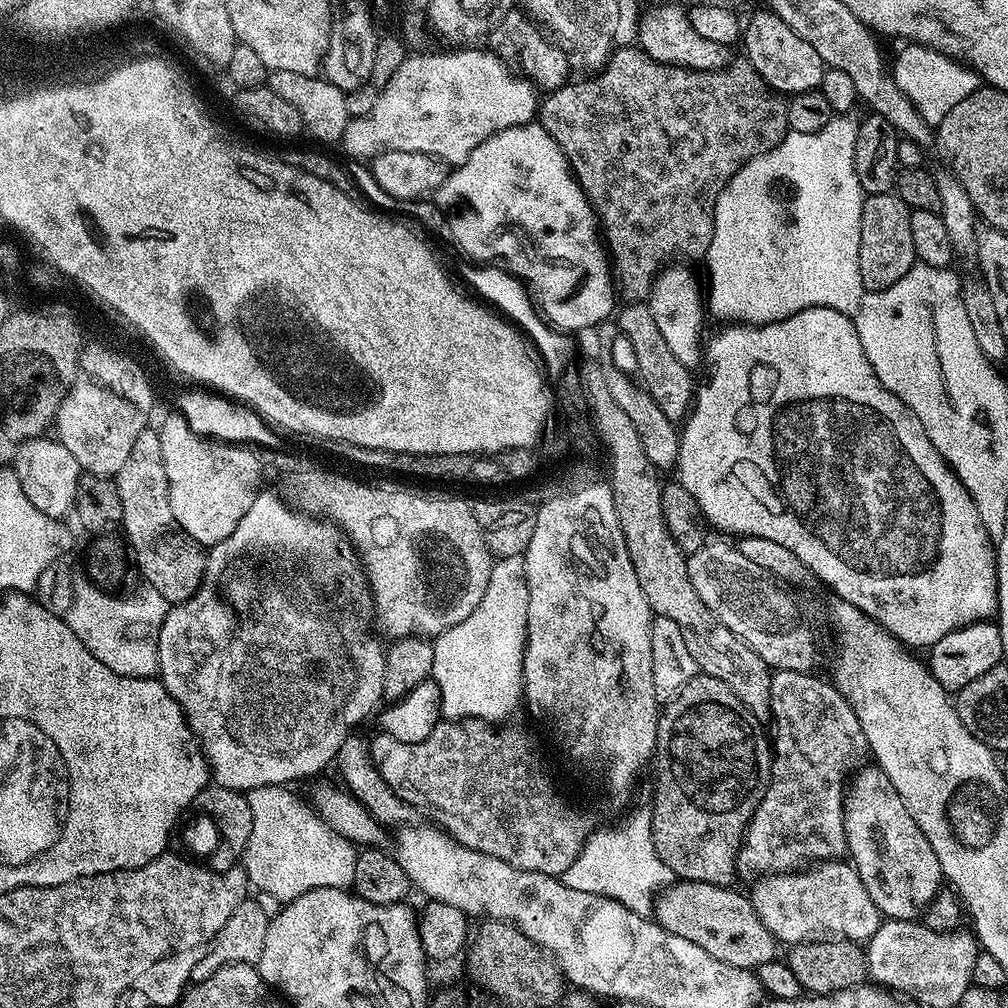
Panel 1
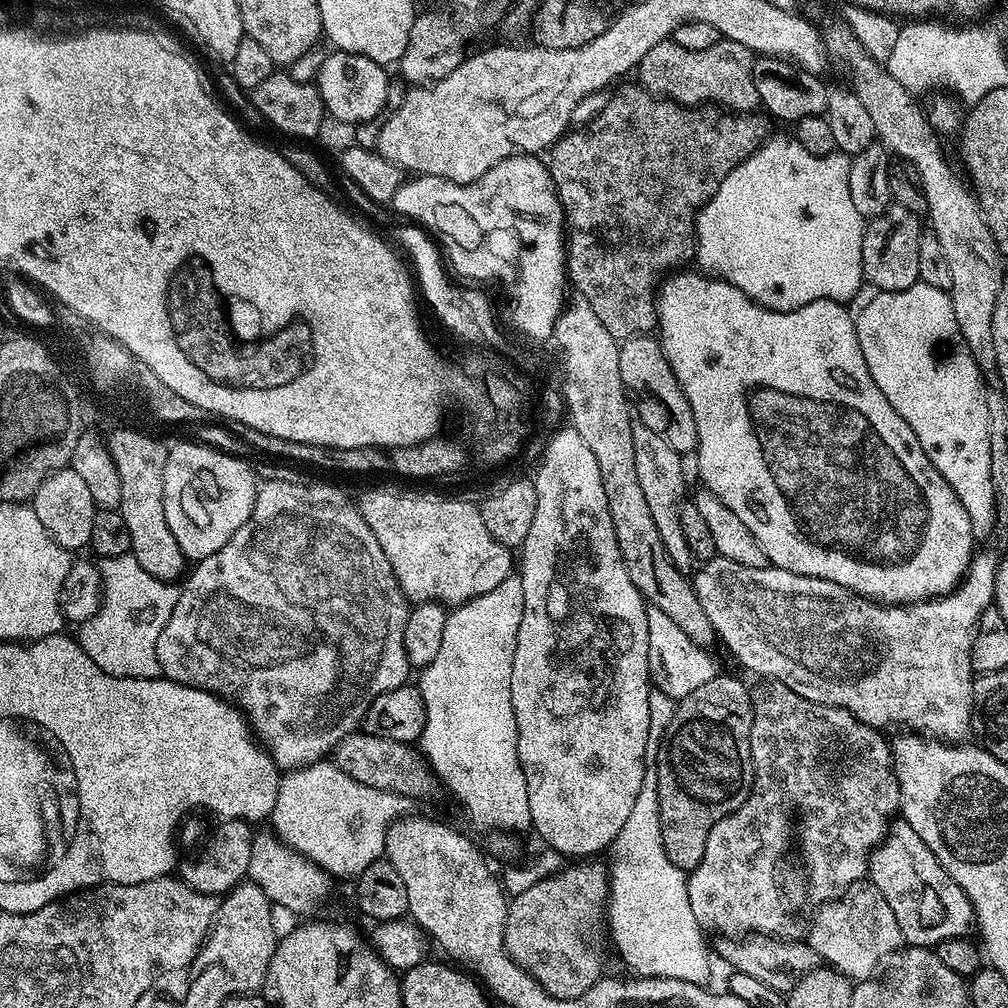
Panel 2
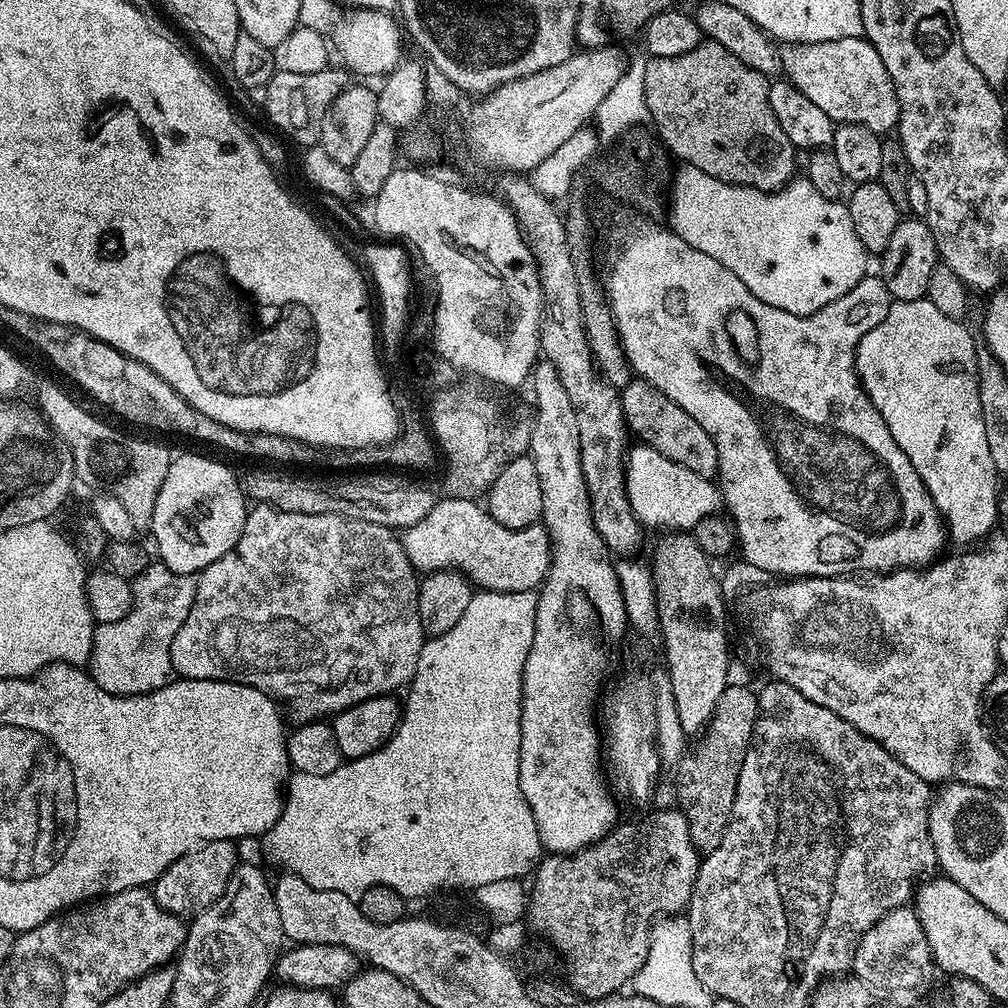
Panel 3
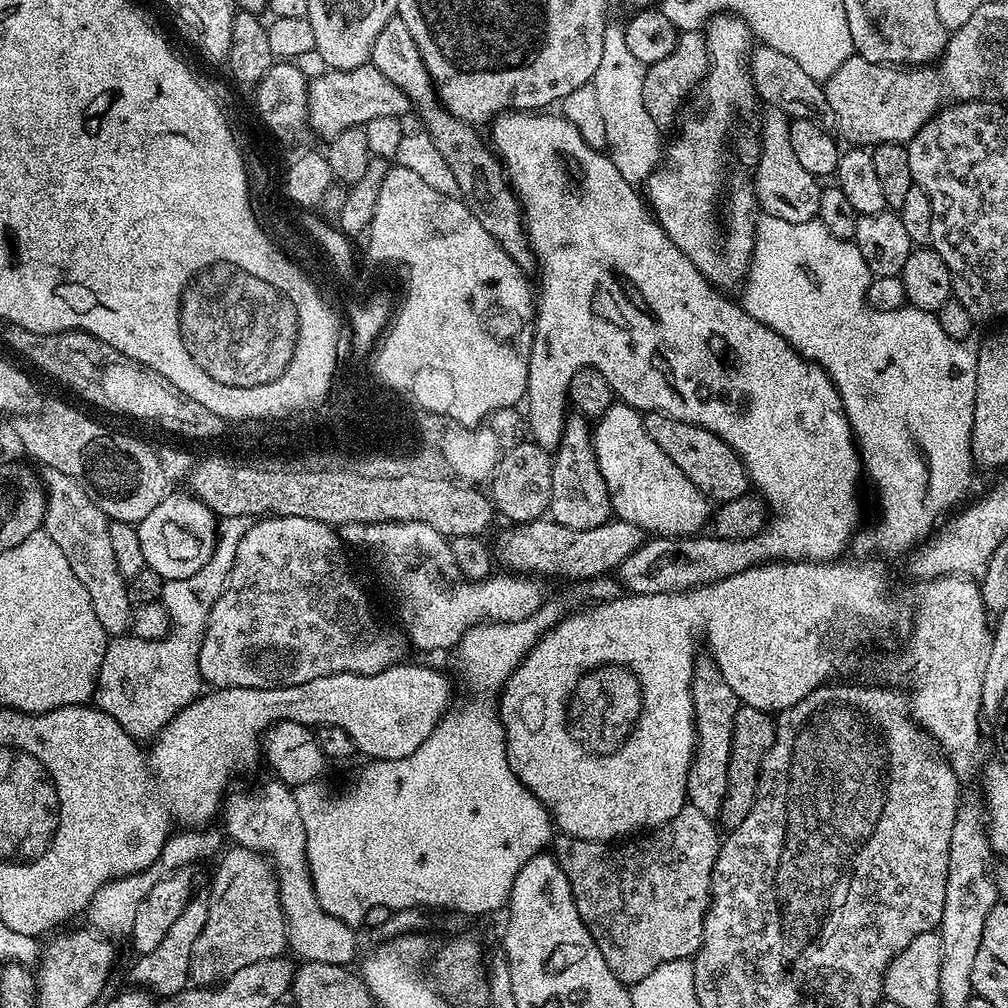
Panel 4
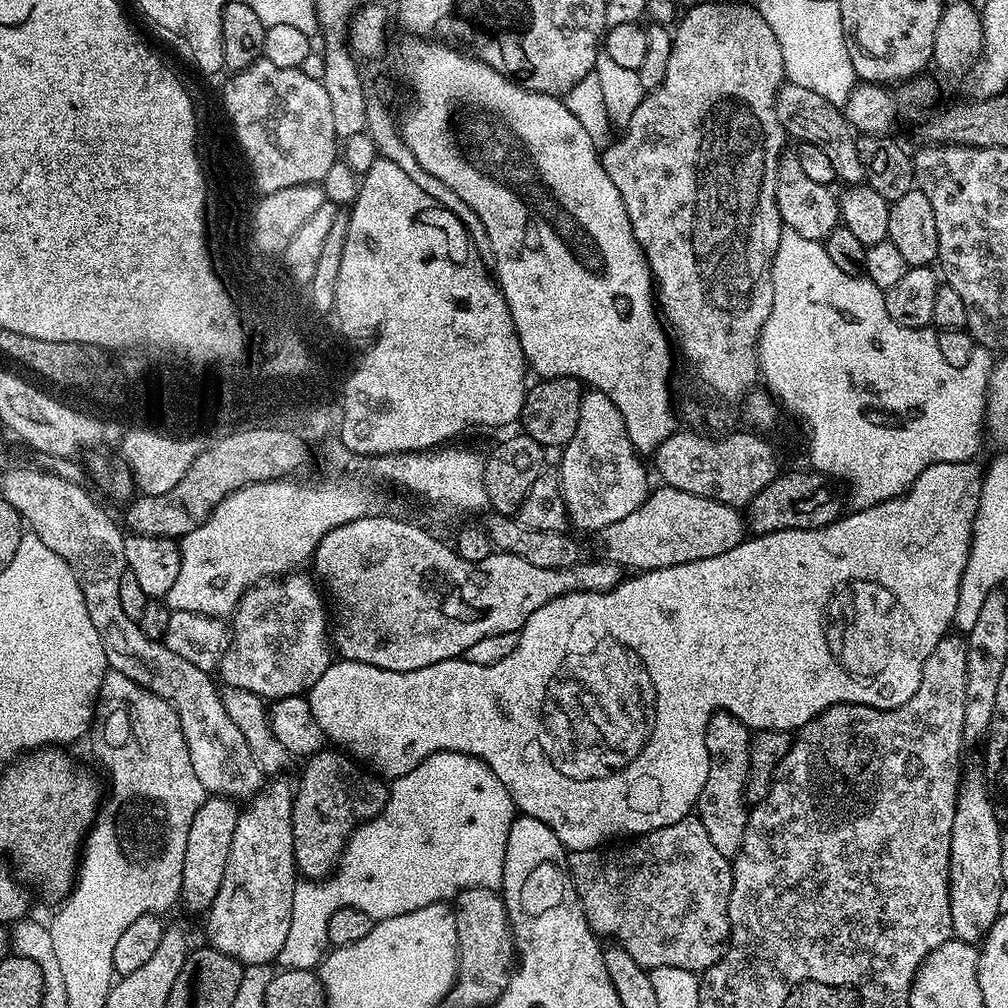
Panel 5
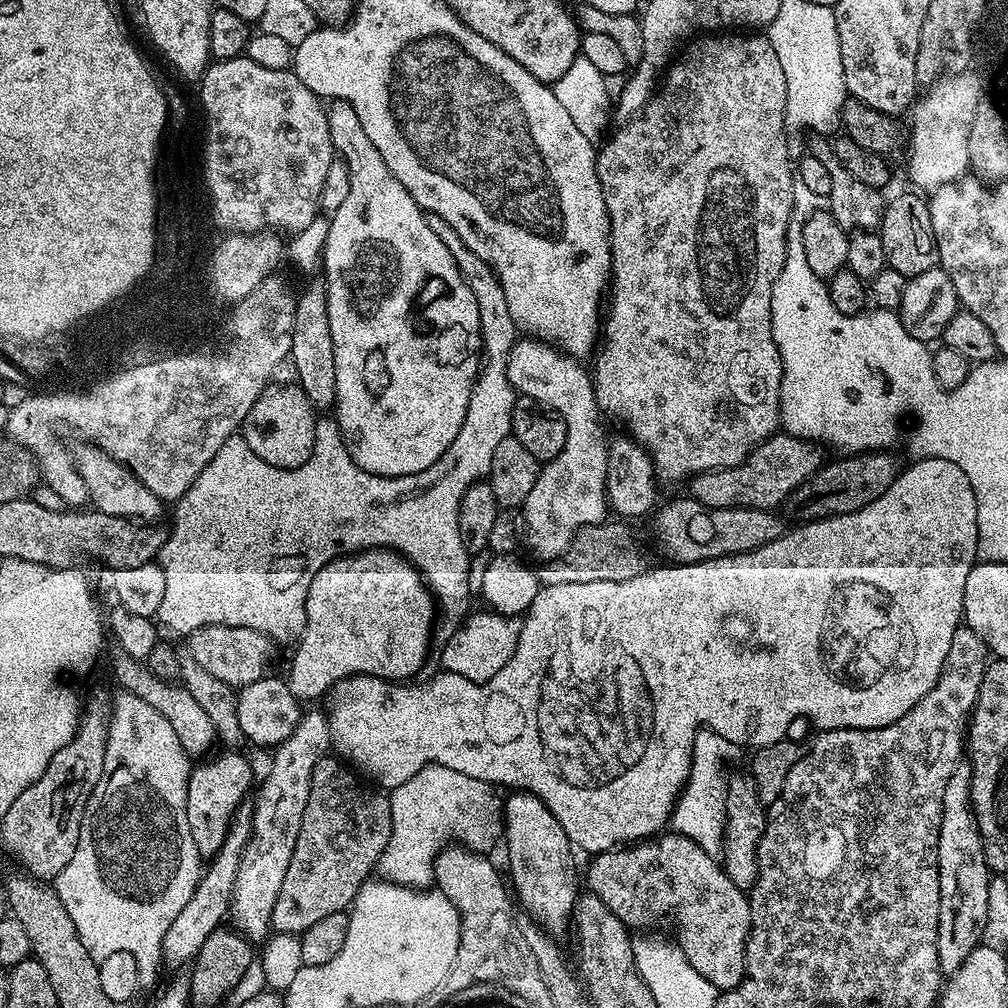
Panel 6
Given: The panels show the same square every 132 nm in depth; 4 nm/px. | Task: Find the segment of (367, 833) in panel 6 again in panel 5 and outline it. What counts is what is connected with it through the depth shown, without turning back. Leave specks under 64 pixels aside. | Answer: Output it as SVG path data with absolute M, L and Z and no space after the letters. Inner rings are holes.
M340 750L315 752L303 764L300 788L298 784L292 798L294 842L290 855L301 877L321 881L336 868L341 852L355 829L374 819L386 806L389 785Z

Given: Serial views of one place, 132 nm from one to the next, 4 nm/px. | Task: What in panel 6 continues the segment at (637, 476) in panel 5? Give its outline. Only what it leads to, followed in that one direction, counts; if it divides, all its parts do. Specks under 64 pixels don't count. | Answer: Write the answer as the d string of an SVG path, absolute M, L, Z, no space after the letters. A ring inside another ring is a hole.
M520 338L517 339L516 343L512 345L510 354L508 355L508 377L512 383L513 388L516 389L520 396L531 396L533 400L539 400L541 402L549 402L551 411L559 414L562 419L564 419L564 425L566 426L566 442L564 443L564 449L557 454L553 460L547 461L541 467L538 478L534 482L534 490L530 490L530 494L524 499L522 505L522 513L524 512L524 520L522 516L522 532L528 535L528 544L532 547L532 552L536 556L541 556L541 561L547 562L549 560L554 560L556 557L561 556L566 547L566 541L573 534L580 531L580 529L586 527L588 524L598 524L605 519L604 511L609 511L609 502L607 494L605 492L604 483L607 480L607 454L608 454L608 444L606 443L606 437L604 438L604 428L600 425L600 419L602 419L602 413L600 407L596 405L596 385L592 383L592 377L590 375L589 369L583 368L583 363L578 362L577 357L568 355L567 352L560 351L555 344L546 344L543 340L538 340L535 338Z

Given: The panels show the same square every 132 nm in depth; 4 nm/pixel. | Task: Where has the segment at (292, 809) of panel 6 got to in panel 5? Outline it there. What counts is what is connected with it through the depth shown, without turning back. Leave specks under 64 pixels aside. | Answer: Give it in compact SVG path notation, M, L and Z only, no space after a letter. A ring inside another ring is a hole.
M284 778L273 779L276 780L273 784L265 783L250 801L248 807L253 808L239 813L228 873L222 878L218 898L214 898L206 913L207 943L245 966L271 965L279 957L290 929L292 889L298 876L289 852L294 842L291 809L294 788L280 779Z

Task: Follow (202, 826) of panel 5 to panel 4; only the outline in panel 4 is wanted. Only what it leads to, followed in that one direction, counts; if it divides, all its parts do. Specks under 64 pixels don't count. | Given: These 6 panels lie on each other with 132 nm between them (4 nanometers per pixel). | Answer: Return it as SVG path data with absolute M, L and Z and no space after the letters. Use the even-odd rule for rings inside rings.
M193 894L186 902L182 914L166 930L162 942L150 950L145 956L137 955L128 976L133 980L135 987L140 990L151 990L157 997L176 996L189 987L192 975L190 974L190 954L194 954L194 942L198 942L198 934L202 934L202 926L206 926L206 918L210 914L207 895Z

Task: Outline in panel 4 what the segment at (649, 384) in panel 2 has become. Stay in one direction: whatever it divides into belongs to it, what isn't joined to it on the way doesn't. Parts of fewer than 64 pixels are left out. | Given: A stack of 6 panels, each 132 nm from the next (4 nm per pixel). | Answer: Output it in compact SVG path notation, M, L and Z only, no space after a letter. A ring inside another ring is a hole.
M662 412L647 413L643 421L646 434L650 434L650 438L662 446L666 458L670 458L670 462L674 462L674 466L678 466L678 470L682 470L682 474L686 474L694 486L698 486L698 490L709 502L733 500L749 491L748 471L744 469L740 455L710 430L700 424L683 424Z

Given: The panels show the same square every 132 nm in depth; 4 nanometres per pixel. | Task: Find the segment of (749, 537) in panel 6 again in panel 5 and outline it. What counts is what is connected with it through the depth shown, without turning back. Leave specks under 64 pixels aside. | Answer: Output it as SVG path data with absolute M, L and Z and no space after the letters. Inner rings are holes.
M667 486L653 487L648 499L626 518L610 522L598 536L604 539L607 559L624 570L669 568L702 558L714 558L734 550L746 539L746 520L737 509L719 504L698 494L683 492Z

